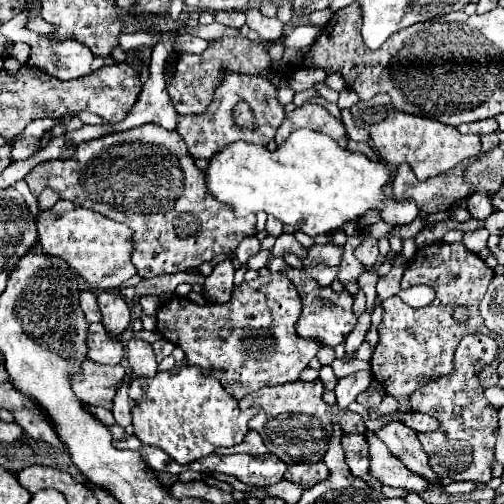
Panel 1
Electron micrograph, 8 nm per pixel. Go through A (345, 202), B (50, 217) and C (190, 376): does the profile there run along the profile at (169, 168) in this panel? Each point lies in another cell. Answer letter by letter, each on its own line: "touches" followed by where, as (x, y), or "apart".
A: touches (223, 203)
B: touches (112, 220)
C: apart

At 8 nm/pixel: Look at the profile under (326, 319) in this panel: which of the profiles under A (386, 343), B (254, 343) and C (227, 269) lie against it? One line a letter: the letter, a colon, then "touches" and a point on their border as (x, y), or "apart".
A: apart
B: touches (300, 313)
C: apart

